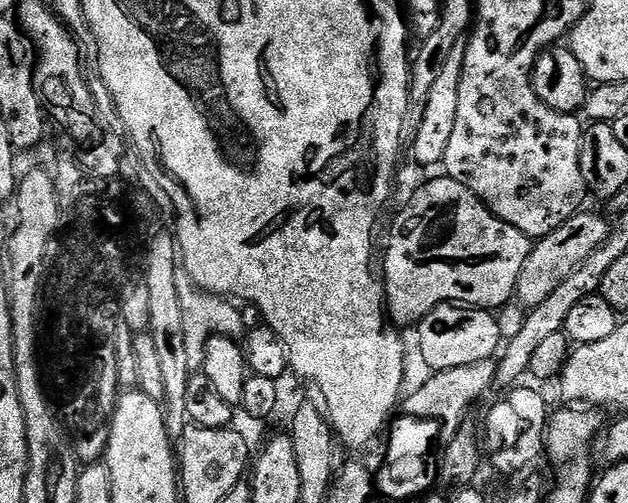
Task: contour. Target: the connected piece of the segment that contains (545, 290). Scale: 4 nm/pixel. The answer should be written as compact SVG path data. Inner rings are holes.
M588 210L571 215L562 226L554 229L554 233L544 236L533 246L516 282L514 299L519 306L531 309L542 305L542 301L546 301L546 297L550 297L550 293L554 293L554 289L558 289L558 285L562 285L562 281L566 281L570 273L574 273L574 269L578 269L578 265L582 265L582 261L586 261L586 257L590 257L590 253L594 253L594 249L606 241L610 230L609 220L603 214L595 215Z

